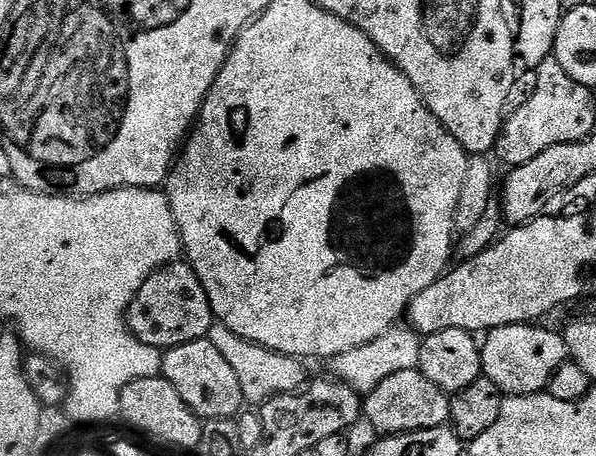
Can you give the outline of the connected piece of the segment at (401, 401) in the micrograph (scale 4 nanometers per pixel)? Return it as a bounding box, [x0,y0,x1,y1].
[363,368,450,435]

